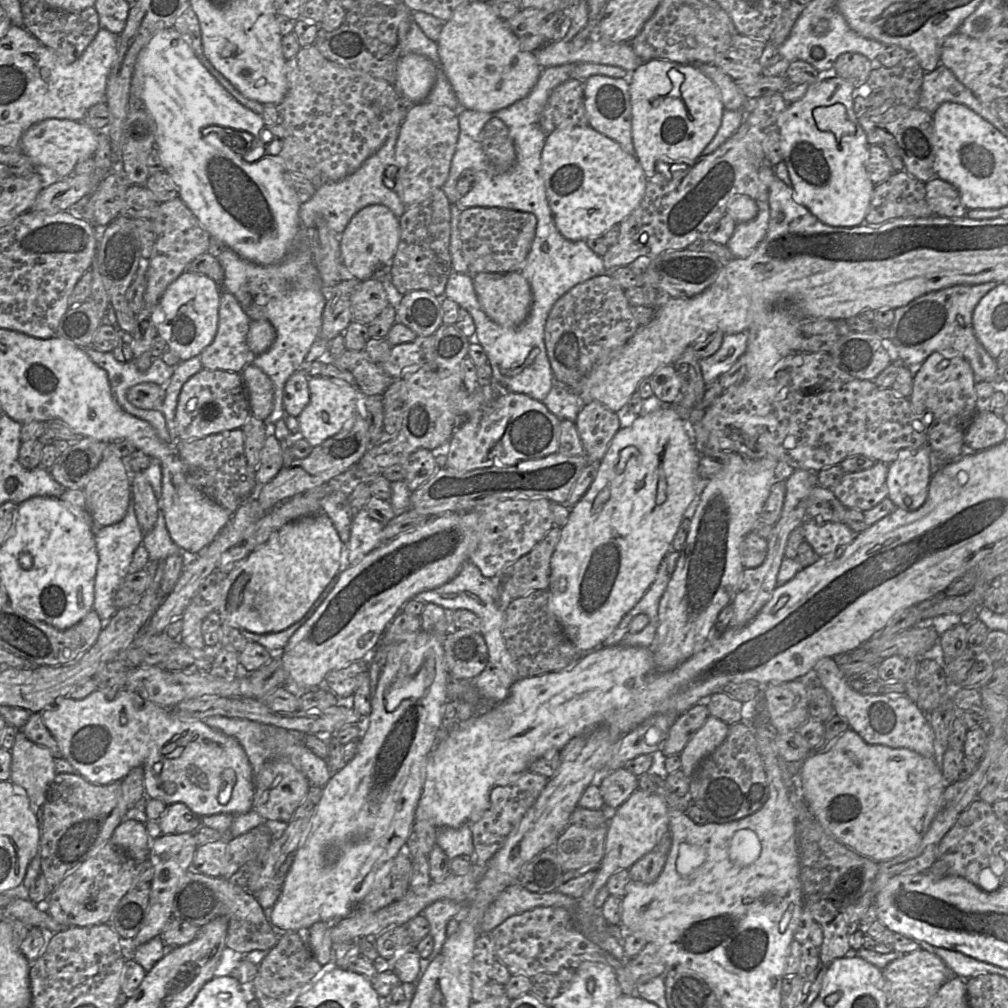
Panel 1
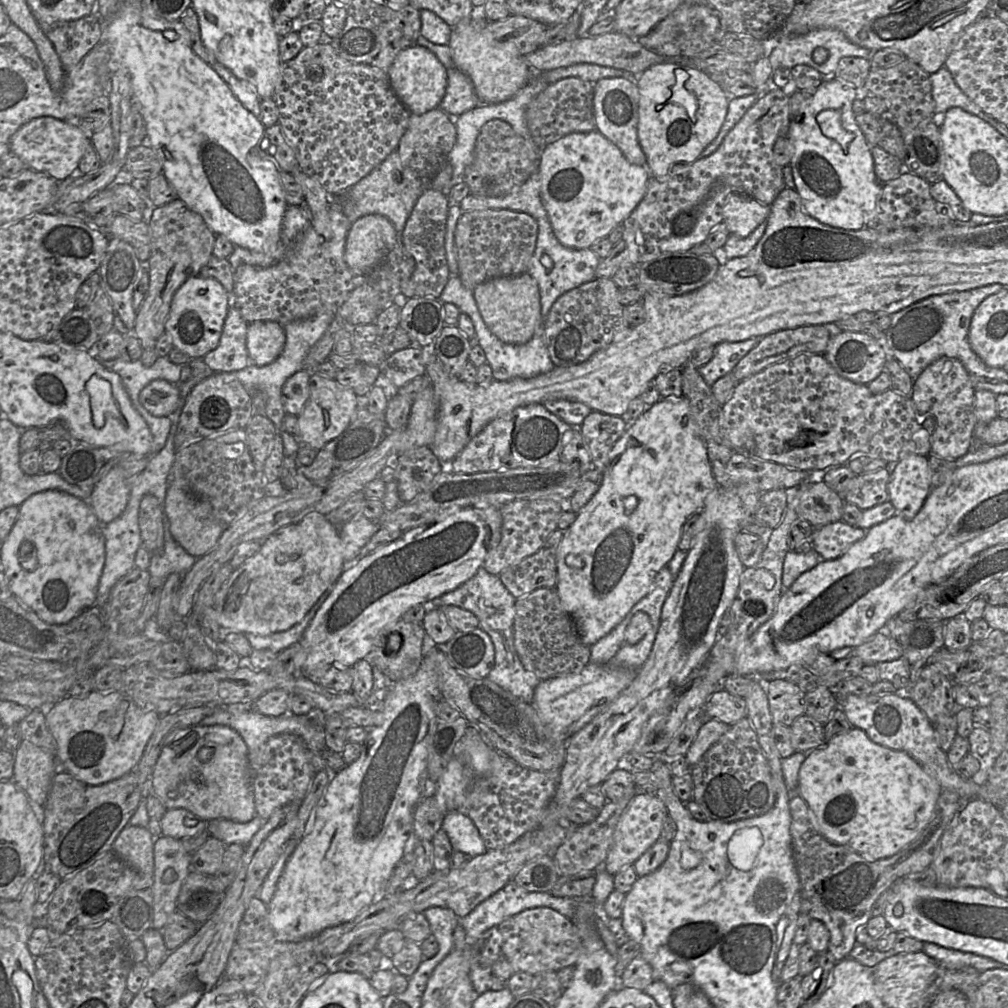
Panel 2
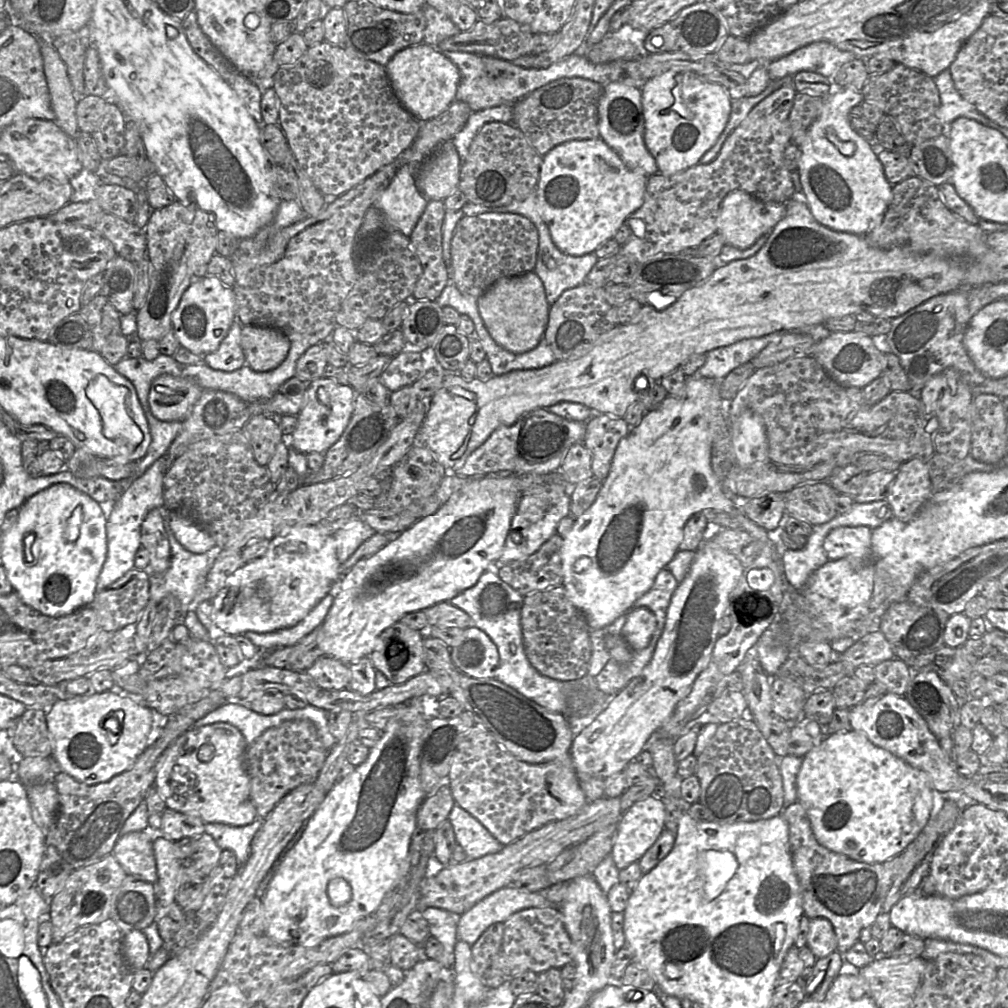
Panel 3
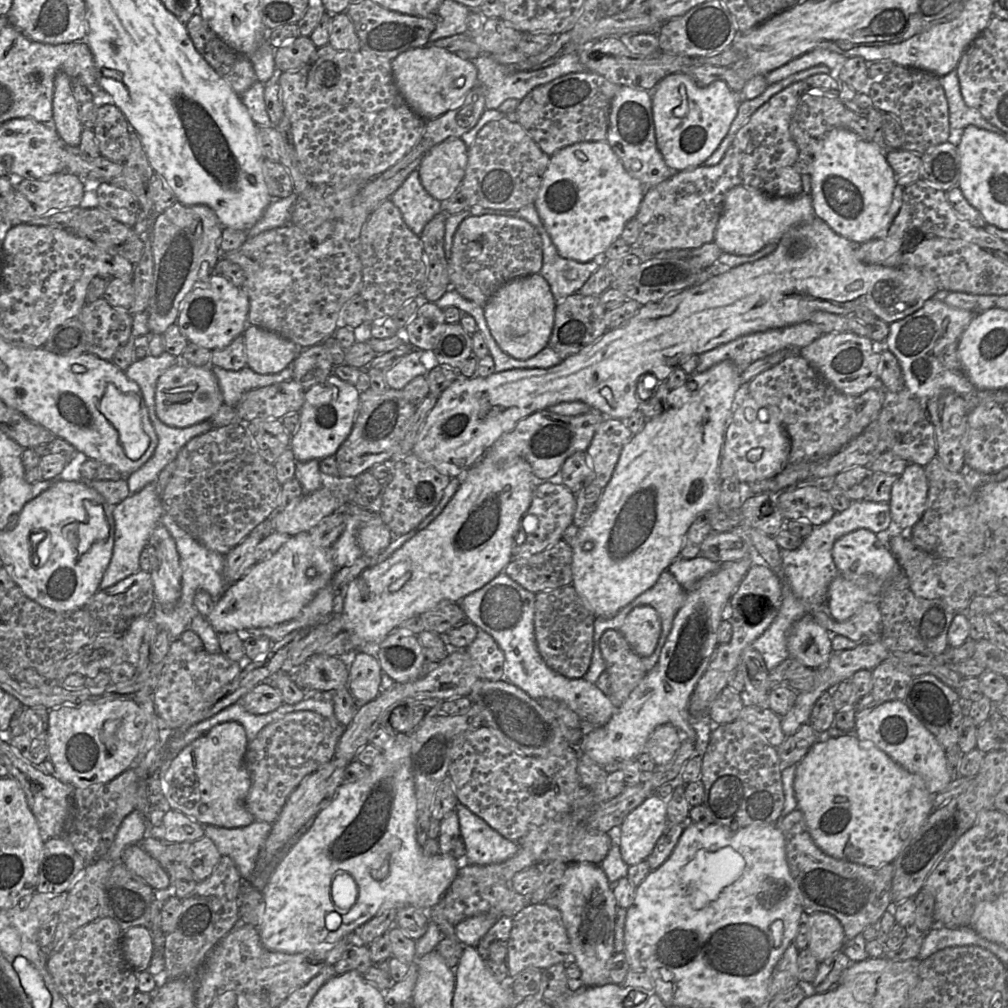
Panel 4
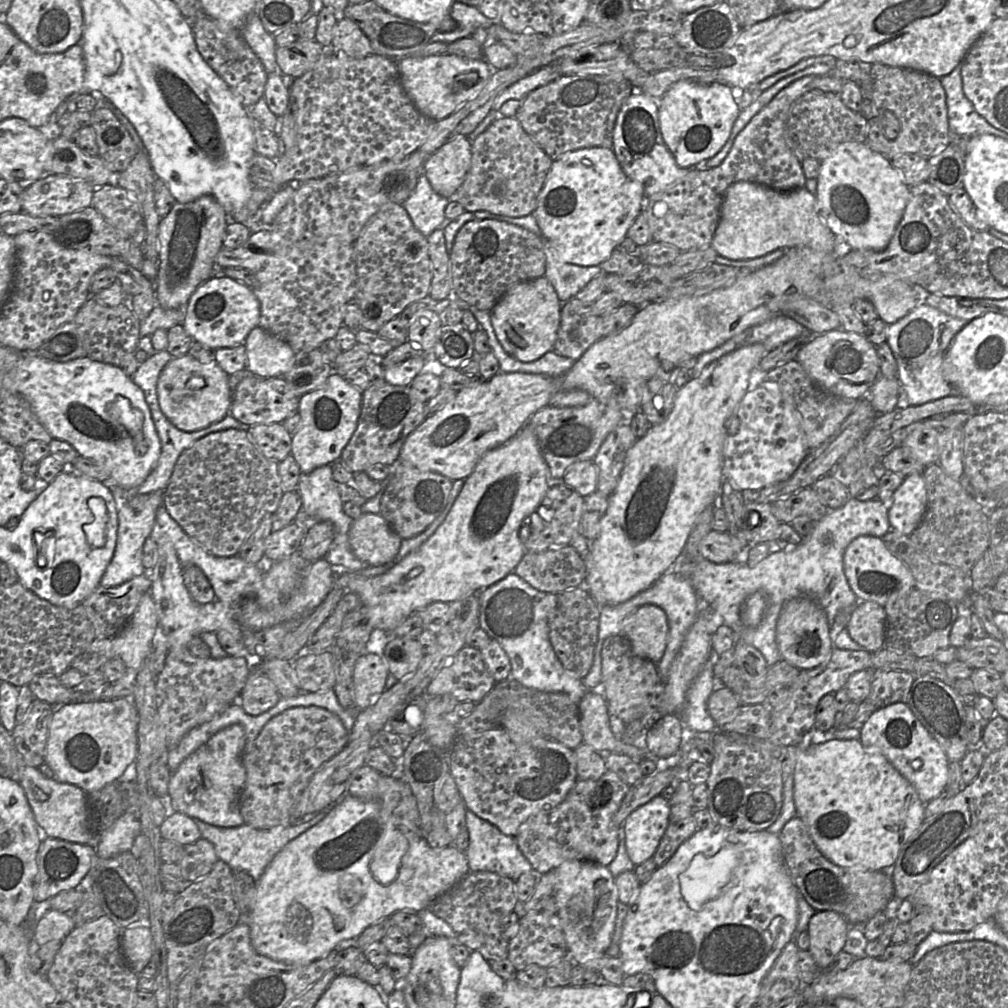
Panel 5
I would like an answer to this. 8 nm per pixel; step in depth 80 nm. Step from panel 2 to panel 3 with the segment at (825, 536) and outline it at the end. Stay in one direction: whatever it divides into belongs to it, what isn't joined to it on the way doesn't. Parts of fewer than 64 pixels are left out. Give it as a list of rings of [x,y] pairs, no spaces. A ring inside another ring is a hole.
[[[842,526],[831,530],[823,543],[828,559],[846,559],[853,566],[864,566],[870,559],[871,531],[866,526]]]

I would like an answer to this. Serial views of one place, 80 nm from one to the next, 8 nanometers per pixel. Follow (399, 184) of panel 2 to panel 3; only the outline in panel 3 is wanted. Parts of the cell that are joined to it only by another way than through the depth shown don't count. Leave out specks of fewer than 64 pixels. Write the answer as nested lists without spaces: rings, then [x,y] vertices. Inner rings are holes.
[[[402,164],[389,186],[381,191],[373,204],[381,210],[387,222],[402,234],[410,237],[418,220],[428,204],[428,199],[419,191],[416,184],[416,167],[420,164]]]

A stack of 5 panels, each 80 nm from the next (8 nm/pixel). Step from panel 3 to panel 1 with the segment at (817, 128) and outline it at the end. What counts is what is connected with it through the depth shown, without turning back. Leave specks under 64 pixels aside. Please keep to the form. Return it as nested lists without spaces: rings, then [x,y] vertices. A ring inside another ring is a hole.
[[[829,77],[808,85],[800,99],[788,103],[777,122],[783,161],[788,168],[797,201],[823,223],[833,227],[855,227],[865,223],[875,187],[866,170],[869,143],[853,103],[854,86],[844,78]]]

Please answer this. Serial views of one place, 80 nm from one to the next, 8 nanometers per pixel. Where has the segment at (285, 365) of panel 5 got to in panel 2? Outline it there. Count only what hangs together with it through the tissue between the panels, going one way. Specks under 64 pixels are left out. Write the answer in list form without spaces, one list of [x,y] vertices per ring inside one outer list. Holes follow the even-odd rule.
[[[258,320],[248,323],[247,349],[252,364],[265,366],[282,353],[286,334],[282,325],[275,321]]]

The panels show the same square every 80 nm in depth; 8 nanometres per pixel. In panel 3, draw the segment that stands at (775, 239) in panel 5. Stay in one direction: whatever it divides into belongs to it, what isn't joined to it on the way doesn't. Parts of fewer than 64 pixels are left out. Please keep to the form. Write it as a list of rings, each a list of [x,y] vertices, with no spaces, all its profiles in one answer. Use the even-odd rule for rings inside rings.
[[[742,190],[729,192],[721,203],[717,232],[725,241],[739,249],[751,247],[764,233],[770,233],[774,226],[784,217],[785,203],[763,202]]]

